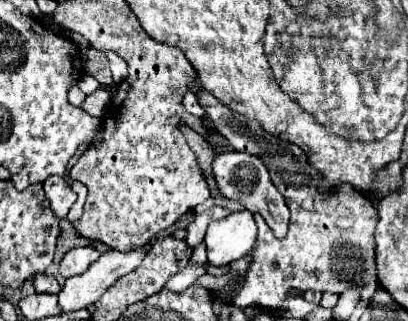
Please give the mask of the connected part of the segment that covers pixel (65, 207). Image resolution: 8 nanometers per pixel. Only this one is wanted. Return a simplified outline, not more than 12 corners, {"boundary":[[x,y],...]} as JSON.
{"boundary":[[51,176],[45,196],[59,220],[75,202],[75,192],[61,176]]}

